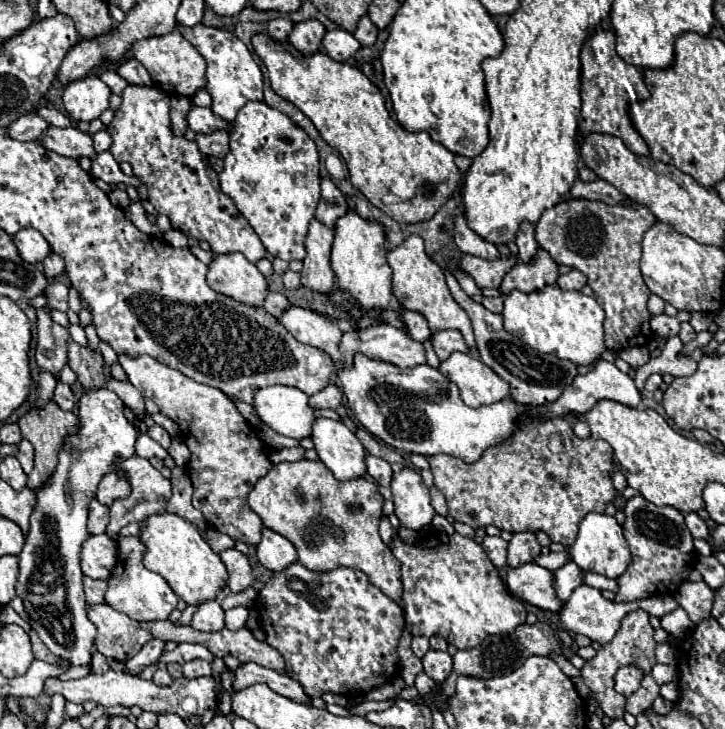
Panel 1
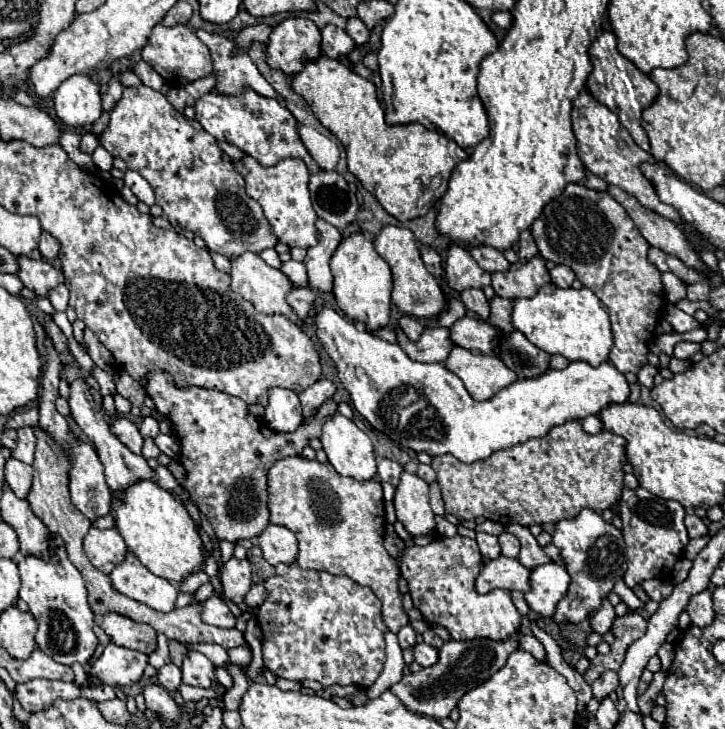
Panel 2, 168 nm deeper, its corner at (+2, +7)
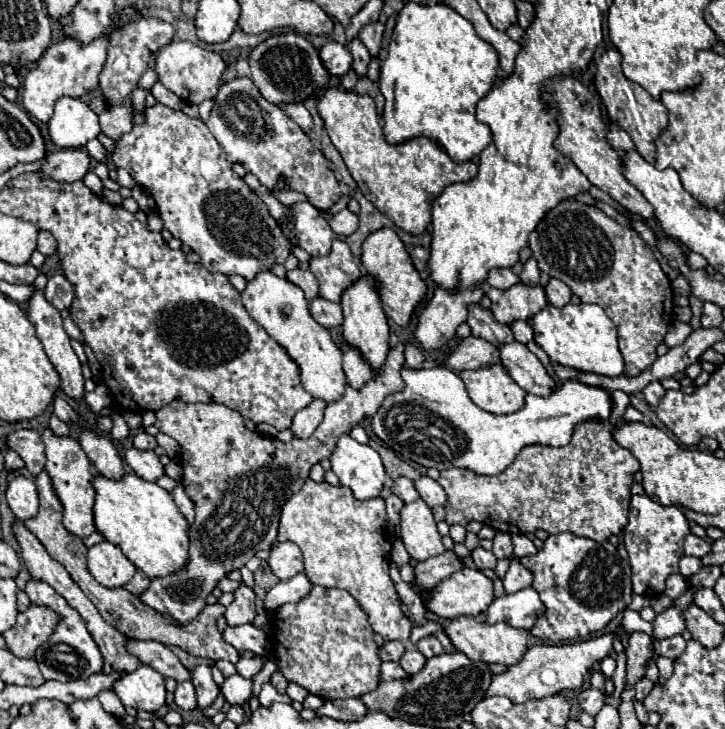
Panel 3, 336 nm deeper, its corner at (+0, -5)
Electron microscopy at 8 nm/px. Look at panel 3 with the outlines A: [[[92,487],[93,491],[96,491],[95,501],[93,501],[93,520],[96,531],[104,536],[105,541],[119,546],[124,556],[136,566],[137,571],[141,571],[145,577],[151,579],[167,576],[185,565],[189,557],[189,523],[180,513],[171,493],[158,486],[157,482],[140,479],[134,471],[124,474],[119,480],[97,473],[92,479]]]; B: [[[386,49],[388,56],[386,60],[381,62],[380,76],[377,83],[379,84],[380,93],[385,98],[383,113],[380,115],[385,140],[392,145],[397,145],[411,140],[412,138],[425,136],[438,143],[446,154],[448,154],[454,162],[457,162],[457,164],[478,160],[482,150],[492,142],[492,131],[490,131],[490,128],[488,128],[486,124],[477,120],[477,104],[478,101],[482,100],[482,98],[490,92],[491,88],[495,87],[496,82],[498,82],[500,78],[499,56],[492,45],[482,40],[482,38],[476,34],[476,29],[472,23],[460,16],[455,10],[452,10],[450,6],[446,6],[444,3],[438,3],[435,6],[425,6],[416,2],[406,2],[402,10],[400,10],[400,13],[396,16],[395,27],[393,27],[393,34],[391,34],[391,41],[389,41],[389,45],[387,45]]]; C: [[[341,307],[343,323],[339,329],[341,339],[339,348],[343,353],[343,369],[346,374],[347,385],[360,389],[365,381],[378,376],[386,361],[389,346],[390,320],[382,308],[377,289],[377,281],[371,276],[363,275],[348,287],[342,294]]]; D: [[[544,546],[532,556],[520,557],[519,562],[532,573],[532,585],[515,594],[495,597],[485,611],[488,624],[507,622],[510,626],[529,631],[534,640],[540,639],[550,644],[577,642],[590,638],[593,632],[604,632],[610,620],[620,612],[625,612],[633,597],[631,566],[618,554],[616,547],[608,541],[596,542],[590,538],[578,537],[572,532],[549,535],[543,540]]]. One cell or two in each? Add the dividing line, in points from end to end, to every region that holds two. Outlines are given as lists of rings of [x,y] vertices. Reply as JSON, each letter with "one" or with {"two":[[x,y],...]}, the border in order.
{"A":"one","B":"one","C":{"two":[[341,342],[345,342],[353,347],[373,369],[378,371]]},"D":{"two":[[531,586],[544,606],[544,610],[535,619],[529,630]]}}

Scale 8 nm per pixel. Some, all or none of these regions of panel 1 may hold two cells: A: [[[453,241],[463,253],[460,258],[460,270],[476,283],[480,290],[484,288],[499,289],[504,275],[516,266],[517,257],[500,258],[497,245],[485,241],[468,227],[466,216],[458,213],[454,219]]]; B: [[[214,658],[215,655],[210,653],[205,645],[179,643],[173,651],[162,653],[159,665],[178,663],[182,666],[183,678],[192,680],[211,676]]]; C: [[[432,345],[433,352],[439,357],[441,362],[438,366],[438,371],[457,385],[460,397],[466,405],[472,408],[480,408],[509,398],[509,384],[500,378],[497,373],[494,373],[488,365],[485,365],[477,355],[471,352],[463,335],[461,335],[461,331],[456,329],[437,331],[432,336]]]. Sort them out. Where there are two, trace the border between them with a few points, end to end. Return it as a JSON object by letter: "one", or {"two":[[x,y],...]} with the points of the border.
{"A":{"two":[[463,254],[474,254],[488,260],[499,258]]},"B":{"two":[[211,663],[207,660],[195,658],[184,662],[182,665]]},"C":{"two":[[471,353],[454,351],[441,362]]}}

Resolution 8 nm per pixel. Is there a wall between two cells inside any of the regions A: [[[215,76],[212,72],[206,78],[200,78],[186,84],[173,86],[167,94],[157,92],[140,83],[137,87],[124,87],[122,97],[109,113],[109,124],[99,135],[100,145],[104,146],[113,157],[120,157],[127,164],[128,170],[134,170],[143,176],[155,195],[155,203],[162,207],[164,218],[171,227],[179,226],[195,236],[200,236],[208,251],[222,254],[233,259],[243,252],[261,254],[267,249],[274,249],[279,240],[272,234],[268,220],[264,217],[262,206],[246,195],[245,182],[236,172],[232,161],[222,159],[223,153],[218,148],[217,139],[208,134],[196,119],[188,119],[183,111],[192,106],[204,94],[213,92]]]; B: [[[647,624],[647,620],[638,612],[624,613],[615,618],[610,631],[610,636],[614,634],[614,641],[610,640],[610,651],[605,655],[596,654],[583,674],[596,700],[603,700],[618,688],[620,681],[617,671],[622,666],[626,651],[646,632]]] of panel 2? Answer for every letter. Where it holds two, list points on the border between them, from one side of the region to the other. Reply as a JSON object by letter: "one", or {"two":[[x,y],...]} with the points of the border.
{"A":{"two":[[165,94],[166,99],[182,112]]},"B":{"two":[[617,670],[606,669],[590,684]]}}

